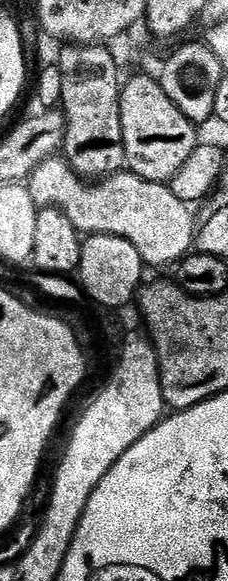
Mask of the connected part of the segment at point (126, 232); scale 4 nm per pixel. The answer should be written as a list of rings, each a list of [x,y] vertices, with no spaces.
[[[55,155],[32,172],[27,186],[37,206],[63,210],[81,234],[114,235],[134,243],[145,266],[175,266],[193,252],[198,228],[197,218],[194,219],[192,213],[193,206],[178,199],[167,184],[147,181],[131,171],[114,173],[93,183],[79,177],[63,156]]]

